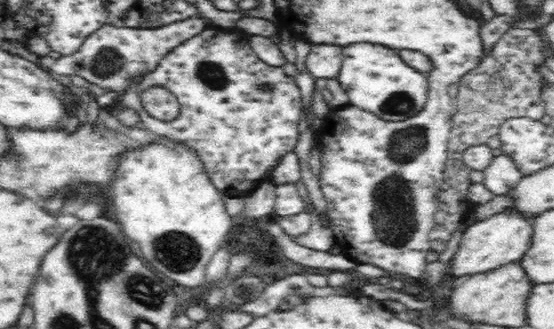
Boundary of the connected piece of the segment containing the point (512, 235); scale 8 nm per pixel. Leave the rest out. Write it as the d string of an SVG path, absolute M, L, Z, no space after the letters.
M510 207L484 221L474 221L462 233L459 248L453 257L456 276L473 275L492 271L507 263L520 262L532 247L535 237L535 219L538 213Z

